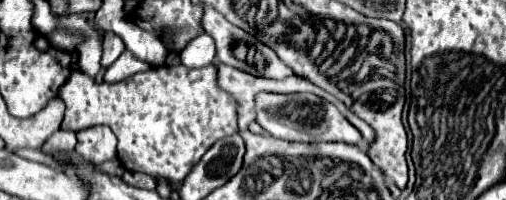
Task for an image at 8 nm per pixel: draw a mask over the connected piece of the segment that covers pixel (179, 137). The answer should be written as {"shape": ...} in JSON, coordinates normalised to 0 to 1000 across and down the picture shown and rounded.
{"shape":[[[417,315],[417,325],[409,325],[409,335],[397,335],[397,345],[370,345],[366,325],[346,325],[346,335],[330,335],[330,325],[318,325],[318,335],[298,335],[298,345],[291,345],[291,355],[283,355],[283,365],[267,365],[263,385],[255,385],[255,395],[247,395],[247,405],[235,405],[231,425],[219,425],[219,415],[188,415],[176,375],[160,375],[160,365],[140,365],[140,385],[136,385],[136,405],[128,415],[128,435],[121,435],[121,455],[117,455],[117,485],[128,505],[128,525],[132,525],[132,545],[128,545],[128,595],[125,595],[125,615],[121,615],[121,645],[128,645],[128,655],[160,655],[160,645],[172,645],[172,635],[188,635],[188,625],[211,625],[211,635],[219,635],[219,655],[231,675],[231,695],[235,695],[235,795],[239,795],[239,815],[247,825],[247,845],[255,845],[255,855],[291,865],[291,875],[298,875],[298,885],[330,885],[338,915],[358,915],[358,895],[366,895],[370,885],[370,865],[377,855],[377,835],[381,825],[389,825],[389,805],[401,785],[401,765],[425,715],[425,705],[433,705],[433,695],[441,695],[441,685],[449,685],[449,675],[460,675],[460,665],[468,665],[468,515],[464,515],[464,495],[453,475],[453,465],[445,465],[441,445],[435,445],[429,425],[429,315]]]}

